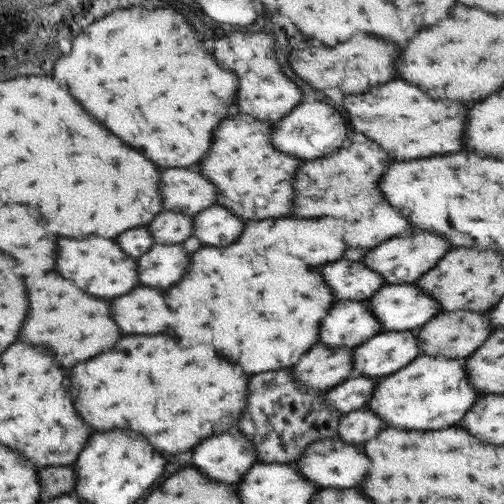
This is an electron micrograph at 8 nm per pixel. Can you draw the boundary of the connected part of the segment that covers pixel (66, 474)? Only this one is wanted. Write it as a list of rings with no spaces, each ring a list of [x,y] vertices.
[[[71,465],[40,467],[38,477],[40,477],[40,485],[42,485],[42,501],[72,494],[74,486],[76,486],[76,471]]]

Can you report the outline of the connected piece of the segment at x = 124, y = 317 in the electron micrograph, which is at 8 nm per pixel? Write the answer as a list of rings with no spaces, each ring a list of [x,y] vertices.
[[[139,285],[112,301],[114,318],[124,332],[160,334],[168,328],[168,304],[154,287]]]

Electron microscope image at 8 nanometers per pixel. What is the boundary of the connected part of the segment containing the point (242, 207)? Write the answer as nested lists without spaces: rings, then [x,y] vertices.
[[[238,114],[232,120],[226,120],[224,124],[218,126],[218,130],[214,134],[214,144],[212,144],[208,156],[204,156],[204,160],[197,163],[198,169],[218,187],[216,204],[224,205],[234,215],[246,222],[287,216],[288,212],[292,210],[292,202],[296,196],[294,176],[306,160],[288,155],[274,147],[274,144],[270,143],[272,132],[273,128],[268,122],[252,120],[252,116],[248,114]]]

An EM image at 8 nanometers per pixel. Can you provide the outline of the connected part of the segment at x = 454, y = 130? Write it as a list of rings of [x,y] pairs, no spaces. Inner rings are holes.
[[[396,78],[386,84],[377,85],[365,93],[345,95],[343,101],[348,126],[355,134],[376,140],[384,150],[392,152],[402,160],[428,158],[464,150],[464,126],[468,106],[464,102],[436,100],[414,84]]]

